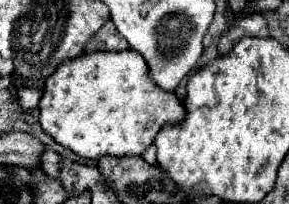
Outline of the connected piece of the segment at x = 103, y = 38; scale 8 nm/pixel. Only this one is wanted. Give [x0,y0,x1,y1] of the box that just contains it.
[85,21,127,51]

